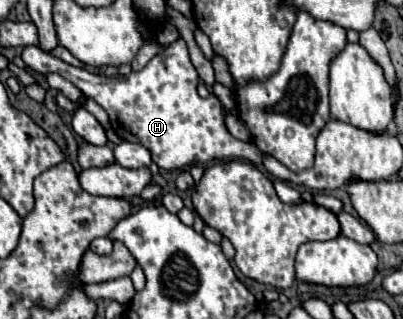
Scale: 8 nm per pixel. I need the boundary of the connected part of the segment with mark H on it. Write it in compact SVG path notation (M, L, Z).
M179 38L175 46L167 46L163 52L153 56L149 64L127 76L101 76L91 74L85 68L71 66L51 54L43 54L37 46L27 46L21 54L25 66L35 74L47 76L51 72L63 76L75 84L87 98L95 100L111 120L115 134L121 140L145 146L151 152L153 162L163 170L181 170L185 166L207 164L211 160L235 160L243 158L251 164L259 164L263 154L251 142L241 142L233 138L221 118L221 102L213 94L201 98L197 94L197 70L189 60L185 40Z

